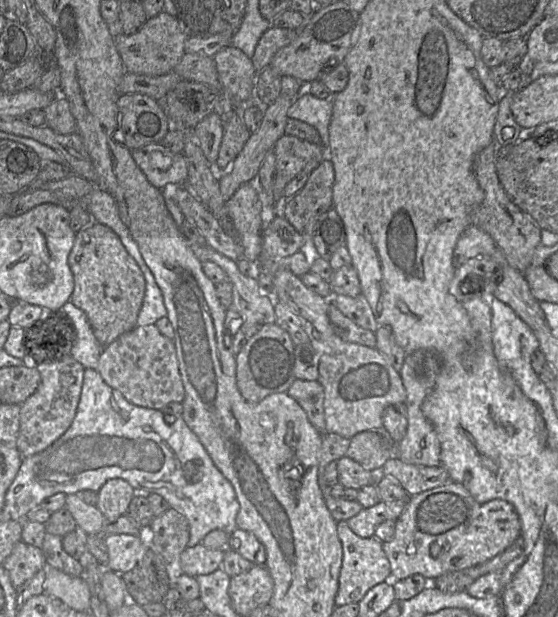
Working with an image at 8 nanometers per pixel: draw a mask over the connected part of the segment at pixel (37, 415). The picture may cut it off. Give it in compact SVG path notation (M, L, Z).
M72 356L35 365L41 376L37 390L21 404L16 447L23 458L41 452L61 437L73 422L82 391L85 368Z

